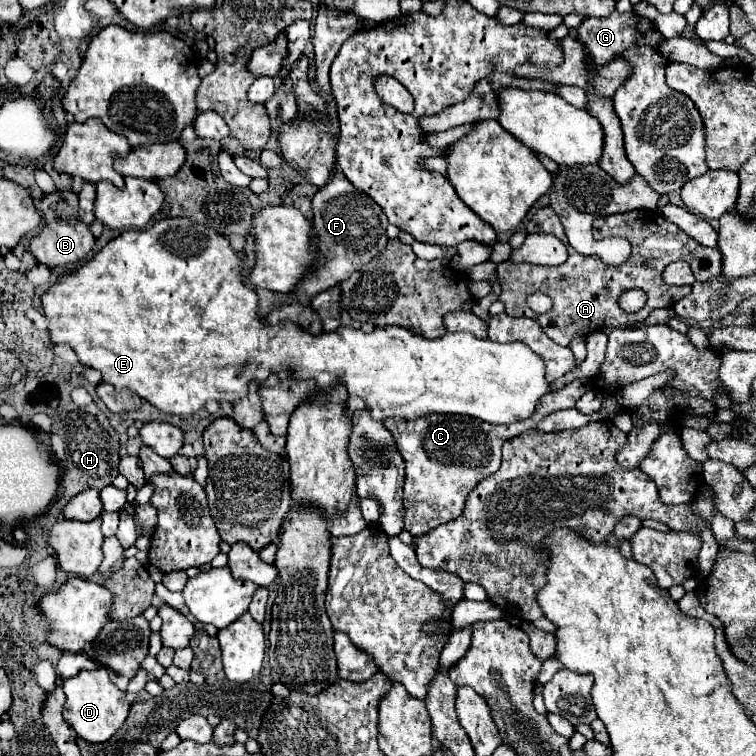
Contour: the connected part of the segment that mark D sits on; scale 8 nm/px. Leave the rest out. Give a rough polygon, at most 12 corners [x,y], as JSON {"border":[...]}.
{"border":[[107,669],[63,679],[63,719],[89,743],[129,715]]}

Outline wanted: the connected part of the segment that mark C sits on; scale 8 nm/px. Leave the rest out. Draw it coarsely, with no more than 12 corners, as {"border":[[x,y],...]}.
{"border":[[575,379],[533,419],[385,419],[405,459],[405,529],[457,519],[501,445],[591,389]]}

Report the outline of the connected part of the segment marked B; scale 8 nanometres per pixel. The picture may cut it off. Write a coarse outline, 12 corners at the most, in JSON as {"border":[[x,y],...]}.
{"border":[[77,195],[41,197],[29,243],[47,267],[77,267],[95,245]]}

